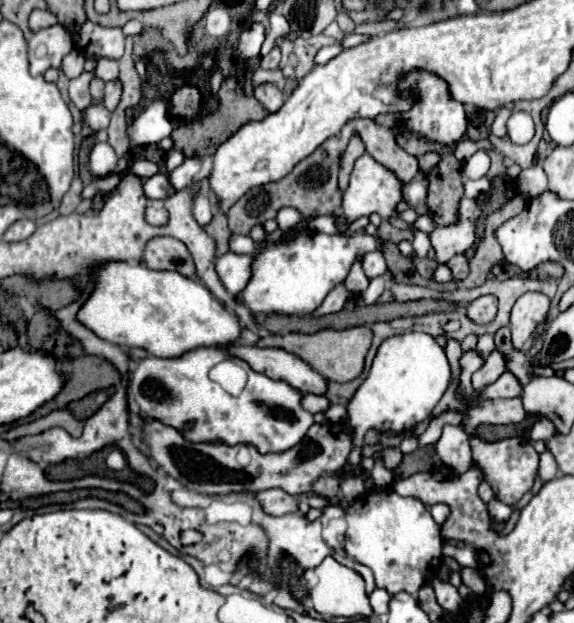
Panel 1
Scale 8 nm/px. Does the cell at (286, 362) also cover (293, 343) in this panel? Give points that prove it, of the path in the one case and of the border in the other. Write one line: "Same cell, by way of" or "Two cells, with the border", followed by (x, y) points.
Two cells, with the border (257, 346), (261, 348), (284, 349), (288, 353), (293, 353), (308, 363), (314, 371), (320, 373), (327, 381)

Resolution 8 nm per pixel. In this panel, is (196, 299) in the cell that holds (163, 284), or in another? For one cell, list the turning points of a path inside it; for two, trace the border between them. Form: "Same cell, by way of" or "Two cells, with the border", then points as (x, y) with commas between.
Same cell, by way of (180, 287)

